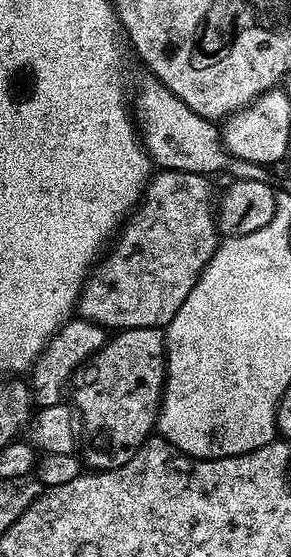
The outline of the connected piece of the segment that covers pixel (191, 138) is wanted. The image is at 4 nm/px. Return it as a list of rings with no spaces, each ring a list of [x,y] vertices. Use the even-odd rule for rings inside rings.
[[[147,78],[138,97],[134,99],[134,113],[139,123],[140,138],[148,156],[155,166],[163,169],[186,171],[190,174],[211,176],[212,173],[226,171],[231,180],[253,179],[269,182],[271,170],[253,158],[232,154],[225,148],[223,136],[215,122],[191,111],[186,103],[165,88],[155,78]]]

